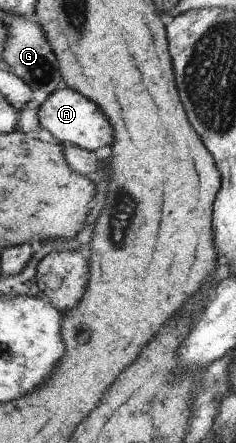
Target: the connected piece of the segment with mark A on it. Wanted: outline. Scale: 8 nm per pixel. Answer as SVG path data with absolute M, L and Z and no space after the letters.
M69 89L54 90L39 104L37 119L41 128L48 130L53 139L60 144L70 144L86 150L96 150L110 144L110 126L106 118L96 110L92 100L82 98L79 92Z

